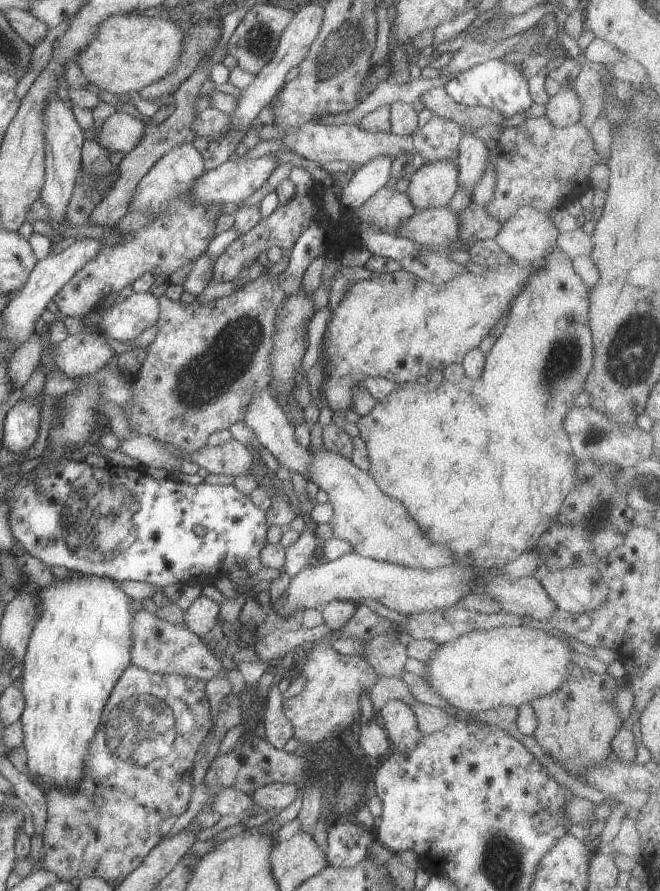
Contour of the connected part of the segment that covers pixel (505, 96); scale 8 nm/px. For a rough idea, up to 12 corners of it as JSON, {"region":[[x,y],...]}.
{"region":[[490,60],[450,78],[457,104],[508,118],[534,105],[528,80]]}

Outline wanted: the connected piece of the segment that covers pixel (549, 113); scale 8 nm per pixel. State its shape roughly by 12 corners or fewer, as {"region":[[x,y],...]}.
{"region":[[576,92],[550,96],[545,116],[560,129],[579,123]]}

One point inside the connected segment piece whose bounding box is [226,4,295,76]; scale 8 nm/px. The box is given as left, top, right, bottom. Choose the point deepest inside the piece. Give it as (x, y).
(253, 44)

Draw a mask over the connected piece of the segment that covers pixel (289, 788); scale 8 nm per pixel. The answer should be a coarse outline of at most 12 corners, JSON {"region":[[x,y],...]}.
{"region":[[271,783],[252,794],[263,811],[284,810],[296,785]]}

